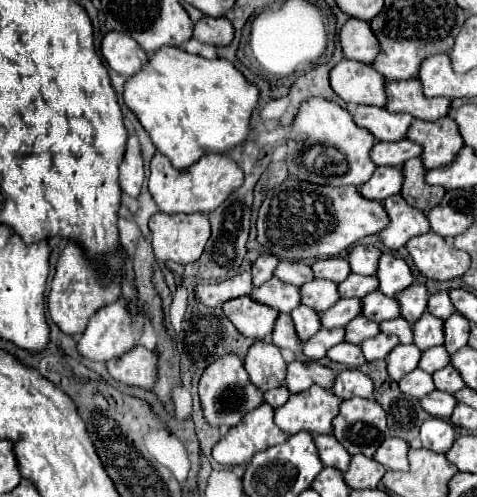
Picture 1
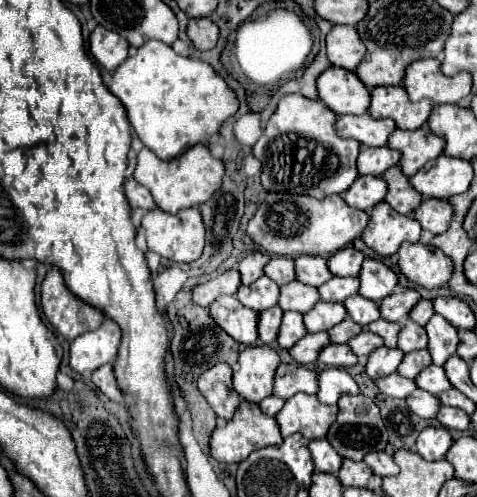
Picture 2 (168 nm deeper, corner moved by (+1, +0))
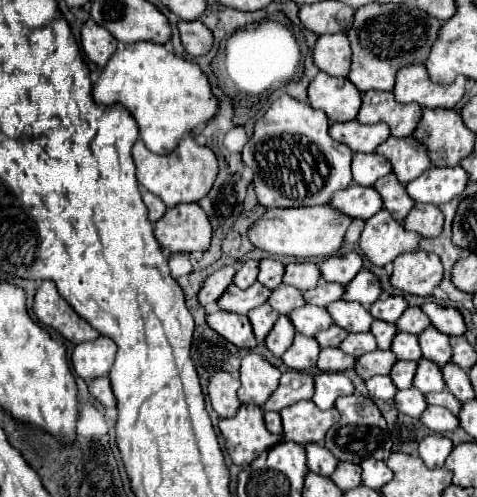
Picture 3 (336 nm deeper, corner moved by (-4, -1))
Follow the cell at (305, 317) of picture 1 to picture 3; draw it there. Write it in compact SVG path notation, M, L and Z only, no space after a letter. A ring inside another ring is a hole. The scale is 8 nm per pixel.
M281 315L277 319L275 327L269 331L269 335L265 339L265 347L275 357L281 357L289 349L289 343L293 343L293 337L295 337L295 327L289 323L289 317Z

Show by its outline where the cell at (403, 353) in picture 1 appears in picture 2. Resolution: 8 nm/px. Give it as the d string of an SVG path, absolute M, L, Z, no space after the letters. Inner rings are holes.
M382 346L380 350L374 350L370 356L368 356L368 364L366 364L366 372L370 378L378 380L378 378L384 378L392 372L398 370L400 362L404 358L404 352L400 348L392 350L392 348L386 348Z

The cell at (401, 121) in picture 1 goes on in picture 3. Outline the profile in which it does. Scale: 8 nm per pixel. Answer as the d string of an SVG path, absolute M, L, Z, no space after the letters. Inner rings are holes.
M359 121L331 123L329 135L339 143L347 143L353 153L373 153L389 137L389 127L385 123L363 125Z

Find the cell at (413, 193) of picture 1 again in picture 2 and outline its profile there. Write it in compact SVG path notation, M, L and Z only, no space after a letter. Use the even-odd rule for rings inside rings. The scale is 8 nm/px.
M392 166L388 172L382 174L388 182L388 194L386 194L386 202L400 214L412 214L416 210L416 206L420 206L420 202L424 200L422 194L416 194L416 190L412 190L410 178L400 170L400 166Z

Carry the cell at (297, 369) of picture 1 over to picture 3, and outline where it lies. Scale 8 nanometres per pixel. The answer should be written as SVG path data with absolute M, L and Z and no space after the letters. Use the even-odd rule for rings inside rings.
M287 371L281 375L279 387L267 399L263 411L281 411L293 403L313 397L313 377L299 371Z

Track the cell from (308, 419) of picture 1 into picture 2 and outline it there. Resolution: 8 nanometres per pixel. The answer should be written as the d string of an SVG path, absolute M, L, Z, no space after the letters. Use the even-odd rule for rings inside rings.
M296 394L286 400L284 408L276 414L282 436L300 432L308 440L324 438L330 424L336 420L338 406L324 406L316 396Z

